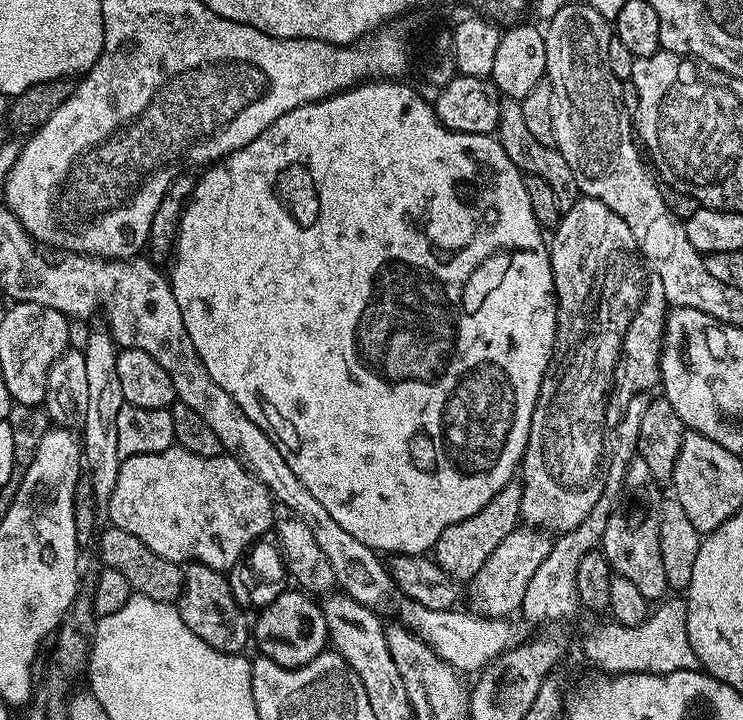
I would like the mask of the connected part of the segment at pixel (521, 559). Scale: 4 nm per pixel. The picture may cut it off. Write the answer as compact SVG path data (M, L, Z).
M517 526L501 544L494 549L494 554L486 558L486 566L474 574L467 585L466 596L472 599L471 611L477 616L489 616L492 620L511 617L521 611L521 604L526 595L526 588L537 573L538 566L550 554L553 537L547 531L531 526Z

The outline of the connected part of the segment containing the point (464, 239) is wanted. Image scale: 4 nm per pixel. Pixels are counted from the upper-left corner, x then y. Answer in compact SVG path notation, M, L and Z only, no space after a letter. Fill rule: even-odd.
M373 78L356 85L355 88L345 88L334 96L327 96L324 100L298 106L282 114L278 122L270 122L270 126L262 130L262 134L258 134L254 142L205 167L204 177L201 175L197 179L192 199L185 203L184 212L180 216L180 231L176 234L174 245L176 265L170 271L170 279L174 298L178 298L178 310L182 310L182 322L186 322L186 334L190 334L194 350L198 350L198 358L202 358L206 370L210 370L210 378L214 378L214 382L218 382L218 386L222 386L222 390L226 390L226 394L230 394L230 398L234 398L234 402L238 402L238 406L246 410L246 418L250 418L250 422L254 422L254 426L261 428L270 438L270 442L278 446L282 458L286 458L286 466L290 466L290 470L298 474L302 486L306 486L306 490L310 490L310 494L314 494L314 498L318 498L318 502L326 506L330 518L334 518L334 522L338 522L338 526L342 526L346 534L358 538L358 542L381 554L419 556L435 549L446 526L454 526L454 522L462 522L478 514L478 510L482 510L482 506L486 506L486 502L490 502L490 498L494 498L494 494L498 494L498 490L506 487L517 475L524 458L542 378L548 369L556 341L556 294L552 291L552 263L548 257L550 248L546 243L545 233L534 218L534 210L530 210L530 197L526 195L524 176L514 166L514 162L506 158L506 150L502 150L499 139L492 134L483 136L451 132L437 118L436 109L429 101L427 104L410 85L400 83L404 82L399 79Z

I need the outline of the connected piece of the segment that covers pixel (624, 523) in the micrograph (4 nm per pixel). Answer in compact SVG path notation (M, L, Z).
M635 458L630 461L622 482L621 494L606 525L602 551L610 562L613 573L632 583L642 598L660 602L669 595L666 569L662 566L662 554L658 550L658 522L660 521L661 481L650 474L650 466Z

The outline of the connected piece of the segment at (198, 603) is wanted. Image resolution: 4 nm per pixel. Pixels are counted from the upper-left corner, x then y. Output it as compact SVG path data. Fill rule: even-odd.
M195 562L189 563L183 574L184 588L178 601L182 622L186 622L186 626L190 626L206 646L214 646L214 650L219 652L243 653L244 647L250 644L250 616L234 598L227 575Z

